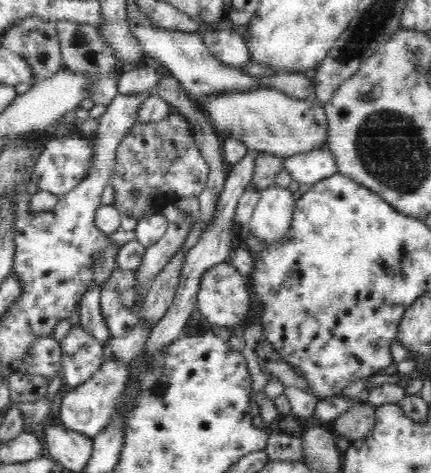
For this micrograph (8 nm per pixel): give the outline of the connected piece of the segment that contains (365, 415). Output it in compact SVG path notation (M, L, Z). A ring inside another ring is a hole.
M360 401L335 418L330 428L336 436L342 435L349 442L361 442L372 432L376 421L376 407L368 401Z

